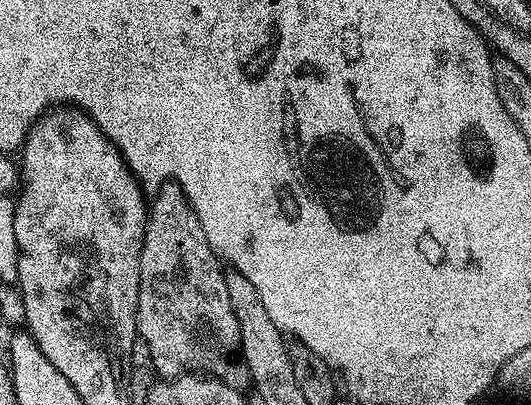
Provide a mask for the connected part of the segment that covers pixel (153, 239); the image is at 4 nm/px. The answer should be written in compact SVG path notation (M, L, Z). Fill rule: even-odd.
M172 180L164 181L153 197L155 202L152 200L149 205L147 229L143 233L141 255L137 258L139 298L133 301L133 312L134 328L139 329L138 340L149 347L153 367L160 378L198 373L217 377L220 381L234 382L235 372L241 369L239 324L237 315L233 315L233 303L229 303L224 266L209 247L209 239L205 239L206 232L179 185Z

